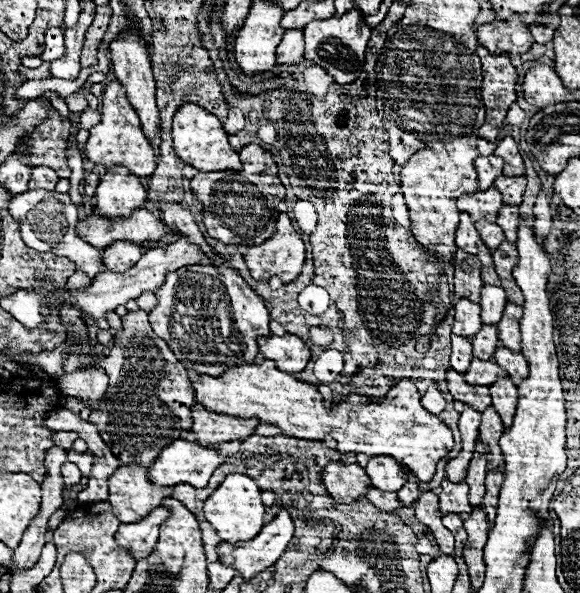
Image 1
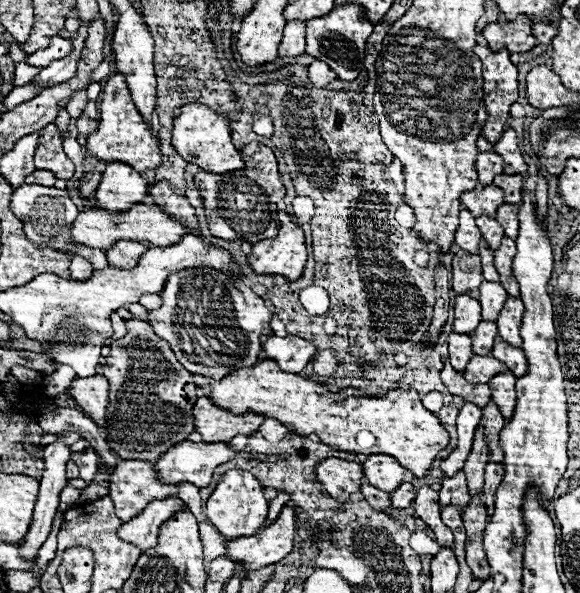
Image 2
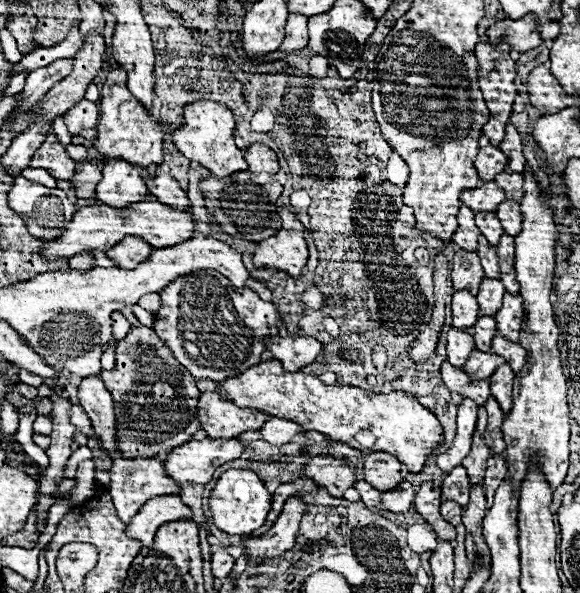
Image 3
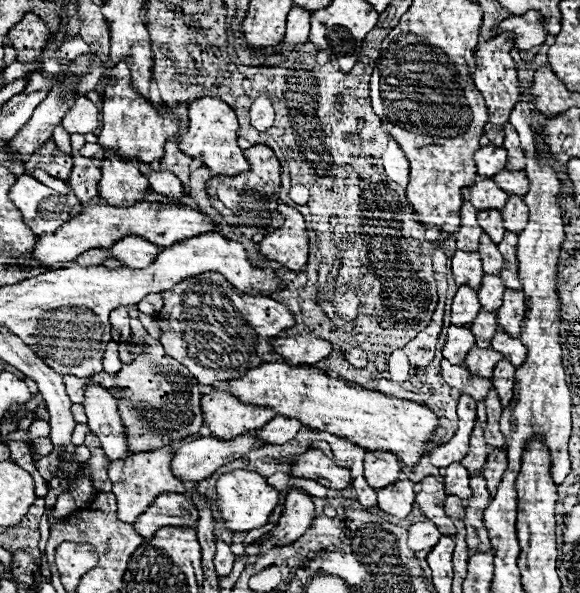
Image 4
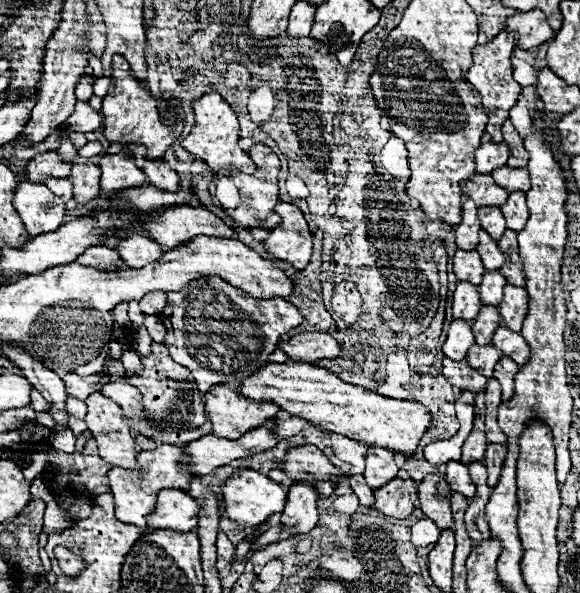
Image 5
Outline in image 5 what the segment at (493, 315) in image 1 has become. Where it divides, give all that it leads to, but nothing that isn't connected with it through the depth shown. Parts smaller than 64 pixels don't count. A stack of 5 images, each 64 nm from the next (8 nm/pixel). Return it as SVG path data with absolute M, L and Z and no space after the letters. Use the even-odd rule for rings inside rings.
M484 272L482 284L480 284L480 298L482 304L500 304L502 302L502 288L506 286L506 280L500 272Z

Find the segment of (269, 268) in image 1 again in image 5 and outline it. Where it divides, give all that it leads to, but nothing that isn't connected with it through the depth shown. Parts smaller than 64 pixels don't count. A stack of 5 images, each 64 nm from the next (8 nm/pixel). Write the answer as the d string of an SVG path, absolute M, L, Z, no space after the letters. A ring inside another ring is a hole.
M278 202L276 208L274 208L280 216L282 216L282 222L270 232L270 236L264 240L264 248L278 260L282 262L288 262L290 266L294 266L296 270L304 270L306 264L310 262L310 256L312 256L312 234L308 230L308 224L304 220L304 214L300 212L298 206L294 204L288 204L288 202Z

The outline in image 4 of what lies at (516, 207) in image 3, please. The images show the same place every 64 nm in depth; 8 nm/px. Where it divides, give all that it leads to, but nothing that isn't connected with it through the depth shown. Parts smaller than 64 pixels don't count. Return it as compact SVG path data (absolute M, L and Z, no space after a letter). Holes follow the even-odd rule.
M510 196L506 206L500 212L502 212L502 218L504 218L504 228L508 232L518 234L518 232L524 230L524 224L528 220L528 208L524 206L520 196Z

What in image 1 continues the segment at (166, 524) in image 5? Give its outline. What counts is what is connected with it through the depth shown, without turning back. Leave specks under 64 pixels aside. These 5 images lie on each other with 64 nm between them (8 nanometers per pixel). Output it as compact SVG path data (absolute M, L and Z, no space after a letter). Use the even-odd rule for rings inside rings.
M158 506L140 522L120 524L116 532L116 542L120 544L120 548L128 548L136 562L148 558L148 554L152 554L158 542L158 526L164 522L168 514L170 512L166 508Z

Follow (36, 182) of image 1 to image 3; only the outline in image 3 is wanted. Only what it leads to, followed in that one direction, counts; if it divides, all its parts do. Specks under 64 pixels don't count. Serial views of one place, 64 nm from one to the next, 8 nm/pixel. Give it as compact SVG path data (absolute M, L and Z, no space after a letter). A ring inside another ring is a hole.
M28 168L22 172L22 176L28 176L30 180L36 180L36 182L42 182L44 186L56 186L56 180L42 168Z

